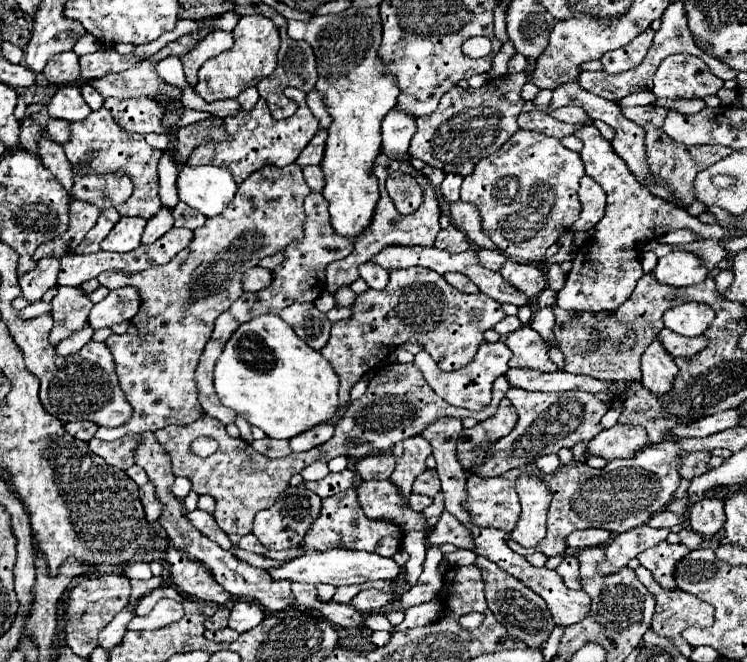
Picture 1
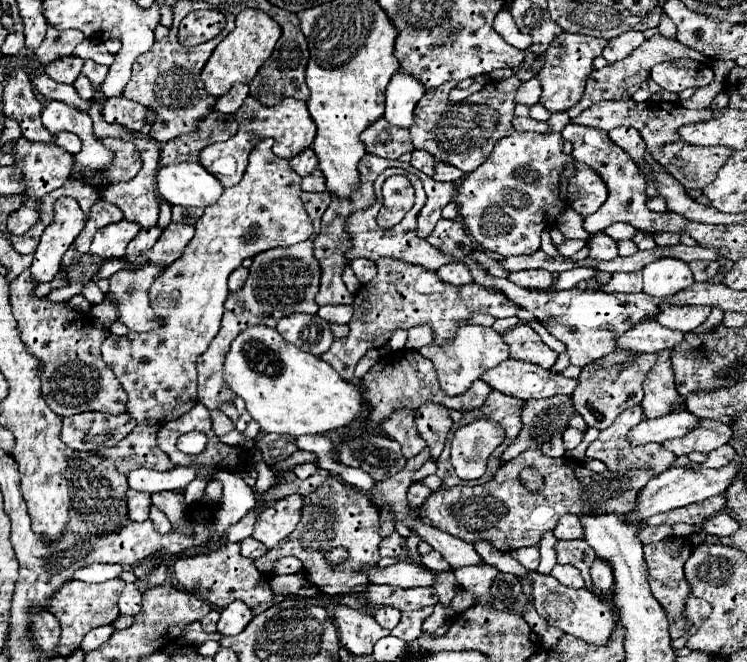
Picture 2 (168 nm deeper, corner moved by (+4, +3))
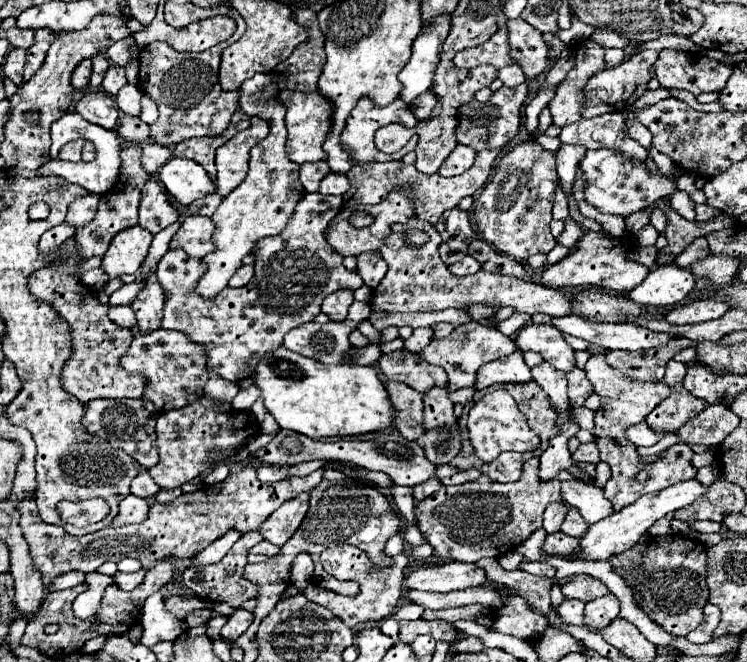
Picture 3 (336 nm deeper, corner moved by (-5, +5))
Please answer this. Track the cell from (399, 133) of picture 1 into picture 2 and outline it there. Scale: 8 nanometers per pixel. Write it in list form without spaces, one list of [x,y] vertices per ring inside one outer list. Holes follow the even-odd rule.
[[[396,72],[386,88],[386,120],[392,126],[410,128],[416,102],[424,96],[426,88],[410,74]]]

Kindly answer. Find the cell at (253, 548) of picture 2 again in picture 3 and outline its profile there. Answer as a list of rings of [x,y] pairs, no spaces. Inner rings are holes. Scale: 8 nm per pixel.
[[[263,540],[263,542],[259,542],[257,546],[253,546],[253,548],[249,550],[249,562],[263,562],[263,560],[275,556],[277,552],[279,552],[279,548],[277,548],[275,544]]]

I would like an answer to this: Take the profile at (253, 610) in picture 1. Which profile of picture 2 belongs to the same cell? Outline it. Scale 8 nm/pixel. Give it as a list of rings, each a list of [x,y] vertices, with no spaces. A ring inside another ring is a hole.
[[[234,600],[232,604],[228,604],[222,612],[220,612],[220,620],[218,620],[218,632],[222,636],[236,636],[240,634],[248,622],[252,620],[252,612],[250,608],[240,602],[240,600]]]

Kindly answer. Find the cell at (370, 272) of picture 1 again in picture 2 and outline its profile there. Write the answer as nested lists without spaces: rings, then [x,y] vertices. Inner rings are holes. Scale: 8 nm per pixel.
[[[358,258],[358,260],[352,260],[350,262],[356,278],[362,282],[362,284],[368,284],[374,276],[376,276],[376,264],[372,260],[366,260],[366,258]]]

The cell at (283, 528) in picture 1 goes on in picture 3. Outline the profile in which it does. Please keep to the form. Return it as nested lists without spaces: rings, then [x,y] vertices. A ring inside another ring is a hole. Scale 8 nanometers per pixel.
[[[299,494],[297,498],[285,502],[279,510],[275,510],[261,526],[259,532],[265,540],[283,546],[299,528],[299,524],[303,522],[305,514],[309,508],[309,496],[307,494]]]

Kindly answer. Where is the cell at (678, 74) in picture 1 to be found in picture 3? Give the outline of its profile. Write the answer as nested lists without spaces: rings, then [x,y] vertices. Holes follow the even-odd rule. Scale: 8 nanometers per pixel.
[[[661,50],[655,62],[657,80],[665,88],[689,90],[695,96],[701,92],[721,92],[731,76],[731,68],[695,52]]]

